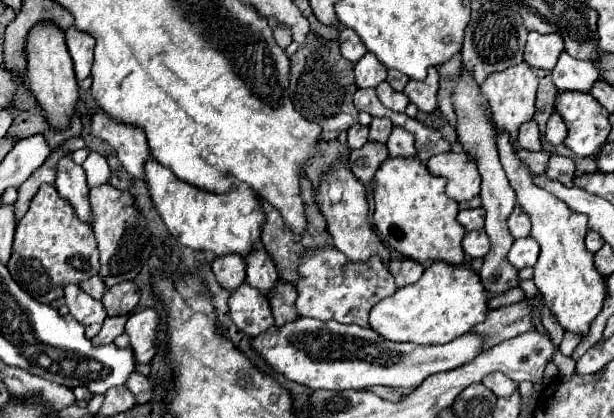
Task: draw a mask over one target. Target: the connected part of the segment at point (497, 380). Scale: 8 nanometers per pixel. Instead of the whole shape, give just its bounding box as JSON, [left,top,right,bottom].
[482,373,518,399]

